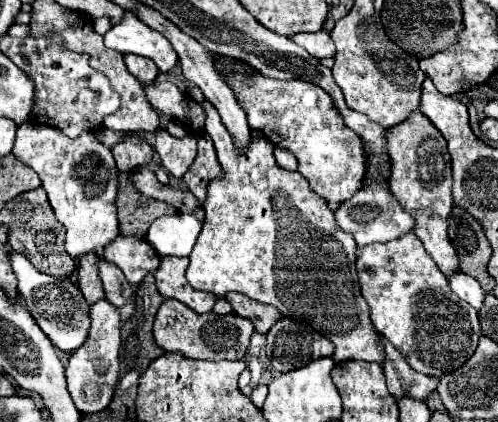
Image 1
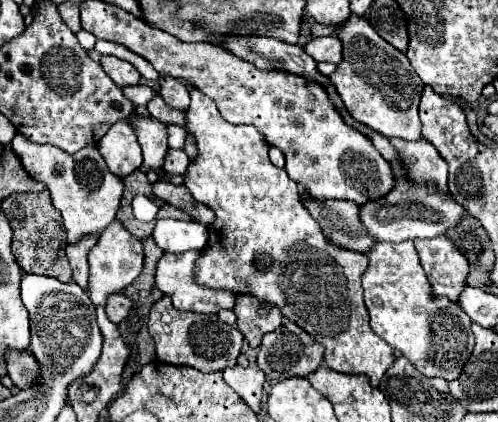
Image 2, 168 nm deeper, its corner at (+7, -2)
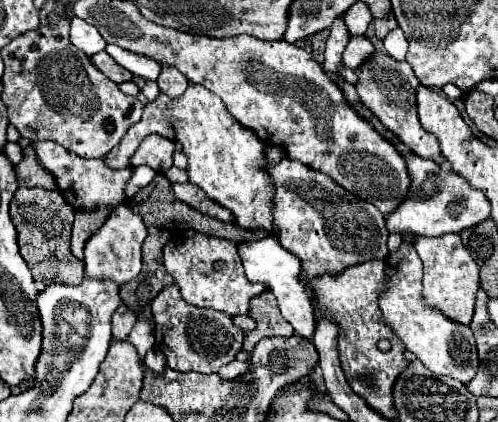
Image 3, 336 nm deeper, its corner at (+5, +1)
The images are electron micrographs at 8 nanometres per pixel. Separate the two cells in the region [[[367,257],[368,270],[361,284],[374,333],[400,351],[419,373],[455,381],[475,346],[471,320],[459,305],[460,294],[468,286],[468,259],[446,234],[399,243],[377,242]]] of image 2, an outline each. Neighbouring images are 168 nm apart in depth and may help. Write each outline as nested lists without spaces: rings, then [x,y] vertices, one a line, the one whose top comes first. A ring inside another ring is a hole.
[[[446,234],[433,239],[416,239],[414,247],[417,256],[424,268],[425,277],[428,278],[429,288],[432,289],[433,297],[447,297],[450,301],[459,304],[460,294],[467,288],[467,277],[470,271],[470,263],[452,241],[448,241]]]
[[[413,240],[377,242],[367,257],[368,270],[362,275],[361,284],[374,333],[394,350],[400,351],[419,373],[455,381],[462,374],[475,346],[468,315],[447,297],[432,296]]]

